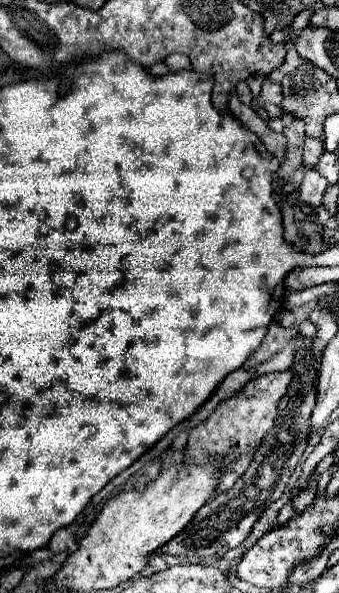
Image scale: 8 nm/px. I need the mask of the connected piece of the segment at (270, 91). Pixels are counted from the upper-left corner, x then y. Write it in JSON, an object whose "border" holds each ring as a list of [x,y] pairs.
{"border":[[[265,78],[263,80],[263,88],[261,88],[261,94],[259,94],[259,104],[263,106],[265,102],[271,102],[272,104],[277,105],[283,111],[283,114],[286,112],[283,110],[281,106],[281,102],[283,100],[283,94],[281,94],[281,84],[275,84],[275,82],[271,82],[269,78]]]}

